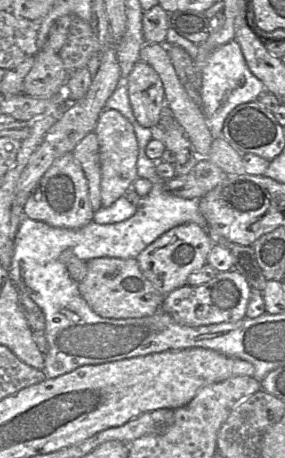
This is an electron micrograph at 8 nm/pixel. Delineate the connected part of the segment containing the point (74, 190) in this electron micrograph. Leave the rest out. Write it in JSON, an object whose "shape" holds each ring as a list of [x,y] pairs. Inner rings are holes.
{"shape":[[[72,152],[52,163],[26,201],[24,213],[25,217],[57,228],[79,229],[93,221],[87,179]]]}

